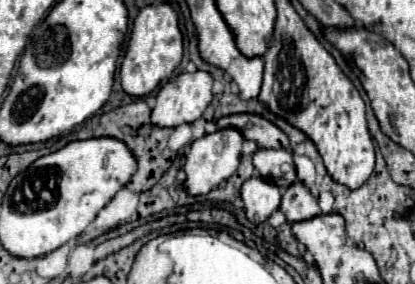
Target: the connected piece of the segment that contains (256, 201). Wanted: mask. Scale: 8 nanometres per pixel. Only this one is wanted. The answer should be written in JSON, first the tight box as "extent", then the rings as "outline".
{"extent":[242,177,280,223],"outline":[[[250,177],[242,185],[242,201],[248,221],[252,223],[264,223],[278,207],[280,207],[280,189],[278,185],[262,179],[262,177]]]}

